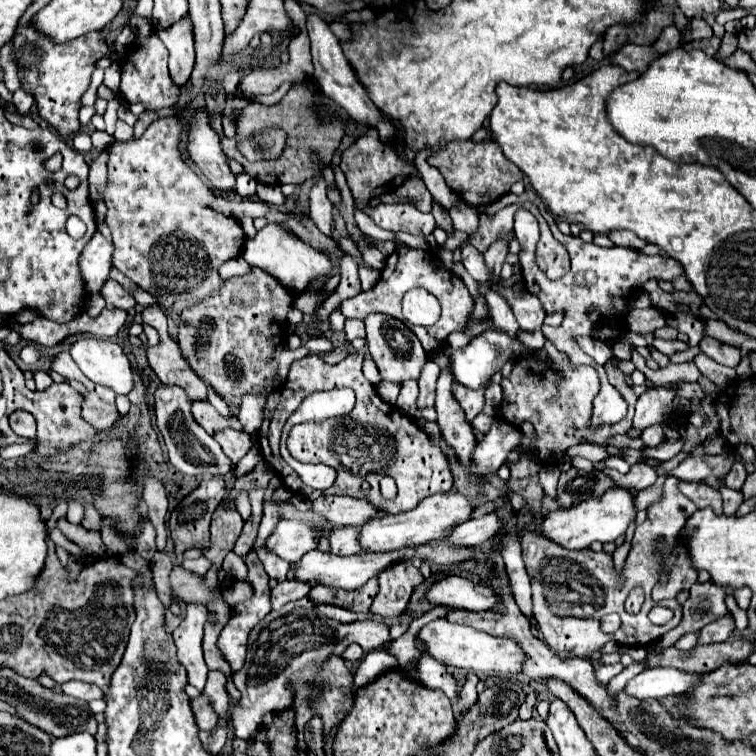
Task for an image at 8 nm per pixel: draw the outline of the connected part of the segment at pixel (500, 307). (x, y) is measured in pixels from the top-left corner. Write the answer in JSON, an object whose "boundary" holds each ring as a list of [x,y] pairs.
{"boundary":[[[489,292],[489,296],[485,294],[485,299],[489,306],[489,316],[491,316],[493,324],[499,326],[501,330],[509,332],[509,334],[517,334],[519,324],[517,324],[515,316],[513,316],[513,310],[511,310],[509,302],[497,292]]]}

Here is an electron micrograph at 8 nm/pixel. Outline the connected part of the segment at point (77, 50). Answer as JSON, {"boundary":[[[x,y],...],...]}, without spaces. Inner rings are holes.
{"boundary":[[[25,26],[15,38],[15,56],[21,66],[23,90],[31,90],[37,100],[41,118],[55,128],[55,132],[63,140],[71,140],[81,124],[79,124],[79,108],[81,96],[91,84],[91,72],[95,70],[95,60],[107,54],[107,44],[99,32],[91,32],[75,38],[75,42],[67,42],[63,46],[55,46],[49,38],[43,38],[39,32],[31,32],[31,26]],[[31,56],[39,58],[31,64]]]}

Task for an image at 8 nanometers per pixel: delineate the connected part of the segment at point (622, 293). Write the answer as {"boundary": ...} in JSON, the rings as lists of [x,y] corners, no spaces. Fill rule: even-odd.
{"boundary":[[[525,190],[521,196],[515,196],[515,194],[505,194],[503,198],[495,200],[491,206],[485,208],[487,214],[495,214],[499,212],[501,208],[513,204],[513,202],[535,202],[537,208],[541,212],[545,212],[545,220],[549,220],[549,228],[551,232],[555,234],[555,238],[565,246],[565,250],[569,252],[571,256],[571,270],[559,278],[559,280],[549,280],[535,264],[535,254],[523,254],[523,248],[519,252],[519,264],[521,264],[521,270],[523,270],[523,280],[525,280],[525,288],[535,294],[541,304],[543,304],[543,310],[547,316],[555,314],[555,312],[563,312],[563,322],[561,326],[553,328],[553,326],[543,326],[543,334],[547,340],[551,340],[557,348],[563,350],[563,354],[569,356],[569,362],[573,368],[579,368],[579,366],[593,366],[597,372],[599,372],[599,378],[601,378],[601,388],[599,394],[595,397],[593,402],[593,418],[591,418],[591,426],[599,426],[599,424],[613,424],[613,422],[619,422],[623,420],[623,416],[627,414],[627,402],[622,398],[619,392],[609,384],[607,380],[607,374],[605,374],[605,368],[601,364],[597,364],[589,354],[585,354],[581,350],[581,346],[577,344],[575,336],[581,336],[581,334],[587,334],[591,336],[593,328],[595,326],[607,326],[609,328],[609,320],[613,316],[617,316],[617,320],[621,324],[623,322],[623,314],[619,314],[615,308],[613,308],[613,300],[621,298],[625,302],[629,302],[631,294],[633,294],[633,288],[639,290],[649,278],[659,278],[659,280],[665,280],[665,282],[673,282],[677,276],[685,274],[683,272],[683,266],[681,262],[677,262],[675,258],[667,256],[667,254],[657,254],[657,256],[647,256],[643,254],[641,250],[633,250],[633,248],[623,248],[623,246],[611,246],[611,248],[601,248],[597,244],[585,244],[581,242],[581,238],[577,236],[565,236],[557,230],[557,224],[551,216],[551,212],[547,210],[547,206],[543,204],[543,200],[533,192],[533,190]],[[595,308],[599,312],[599,320],[593,322],[589,318],[589,310]]]}

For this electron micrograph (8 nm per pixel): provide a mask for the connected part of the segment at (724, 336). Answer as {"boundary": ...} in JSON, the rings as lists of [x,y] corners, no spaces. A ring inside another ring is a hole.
{"boundary":[[[705,320],[705,334],[707,336],[713,336],[721,342],[727,342],[727,344],[735,344],[735,346],[741,346],[743,342],[751,340],[751,336],[731,328],[727,322],[723,320]]]}

